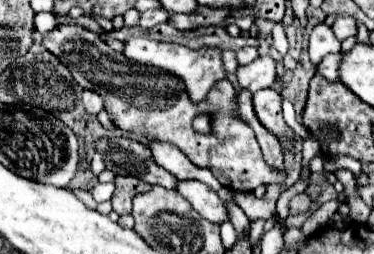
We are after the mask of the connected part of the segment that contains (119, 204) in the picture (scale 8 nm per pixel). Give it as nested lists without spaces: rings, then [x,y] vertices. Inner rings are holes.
[[[114,177],[116,183],[116,191],[112,195],[112,207],[118,215],[126,215],[132,211],[132,197],[134,193],[142,193],[146,189],[150,189],[152,185],[144,183],[142,179],[134,179],[134,177]]]

